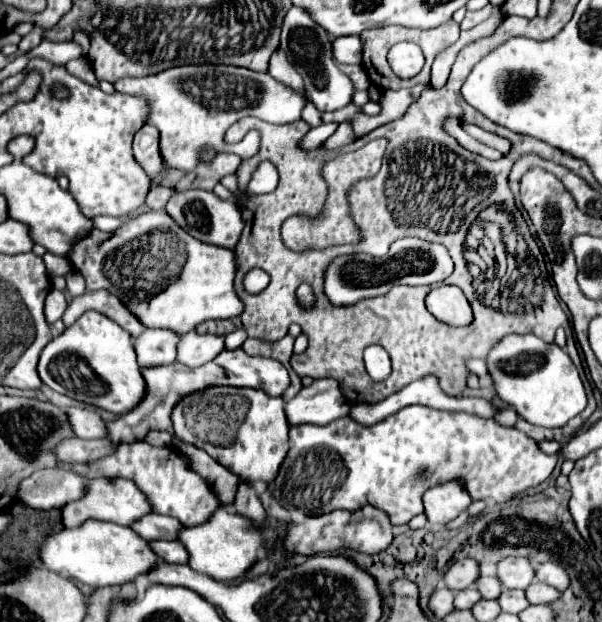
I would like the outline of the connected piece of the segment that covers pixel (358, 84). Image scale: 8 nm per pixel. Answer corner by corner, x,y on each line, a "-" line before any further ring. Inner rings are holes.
337,64
339,66
339,70
345,74
345,76
349,76
349,80
353,80
353,88
355,90
367,90
369,86
371,86
371,80
369,80
369,76
367,76
367,72
365,72
365,68
363,66
349,66
349,64

